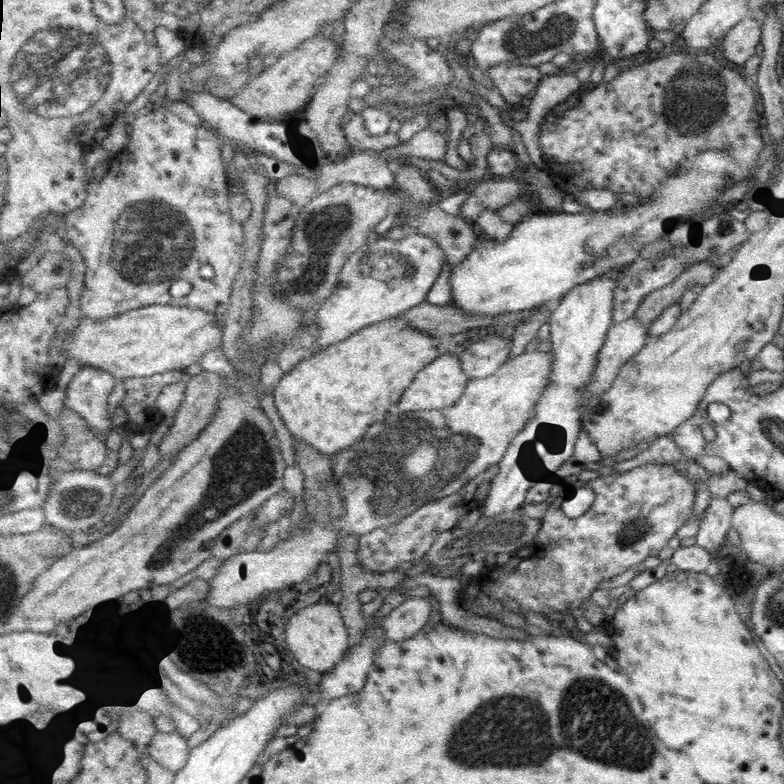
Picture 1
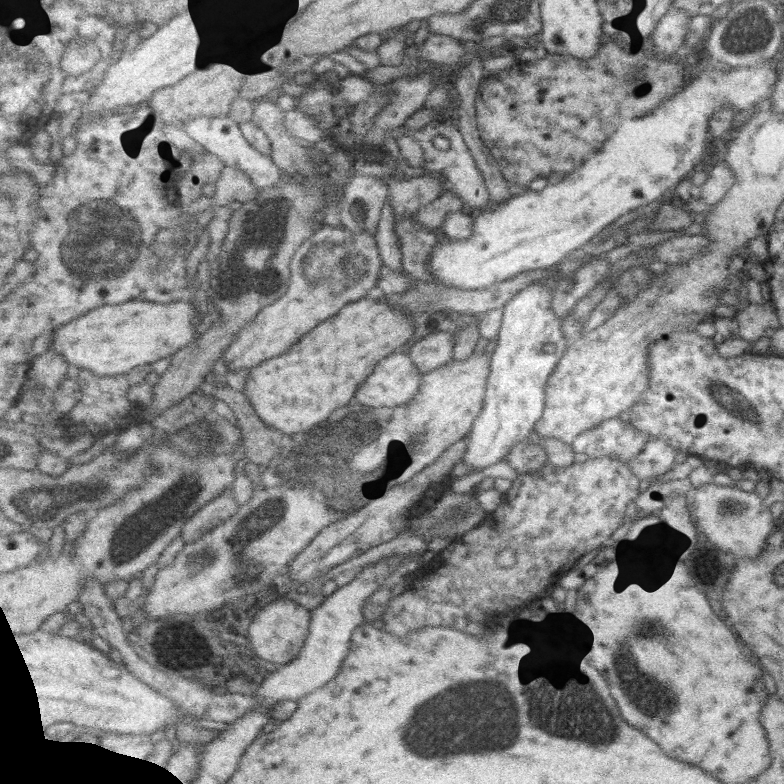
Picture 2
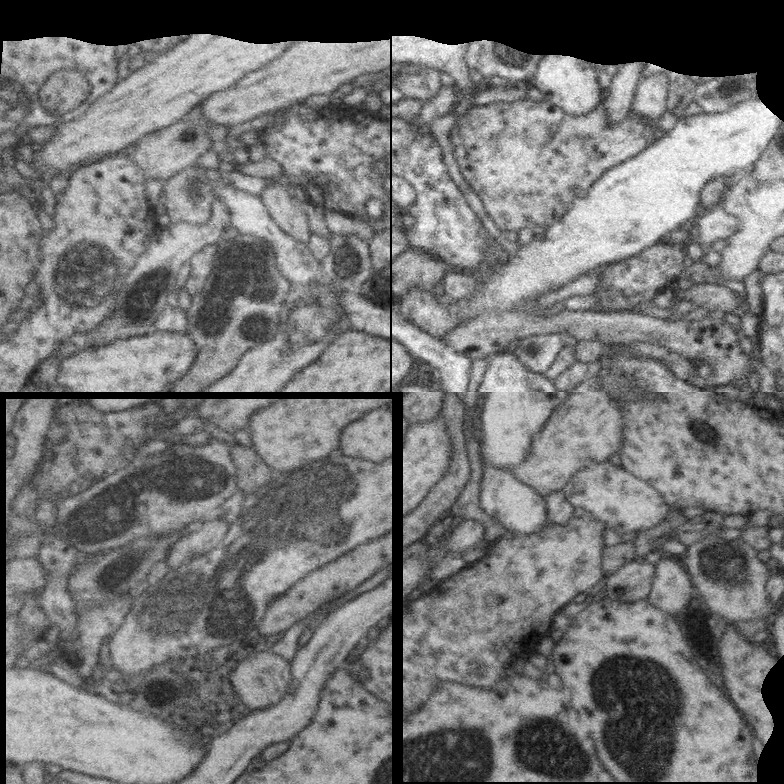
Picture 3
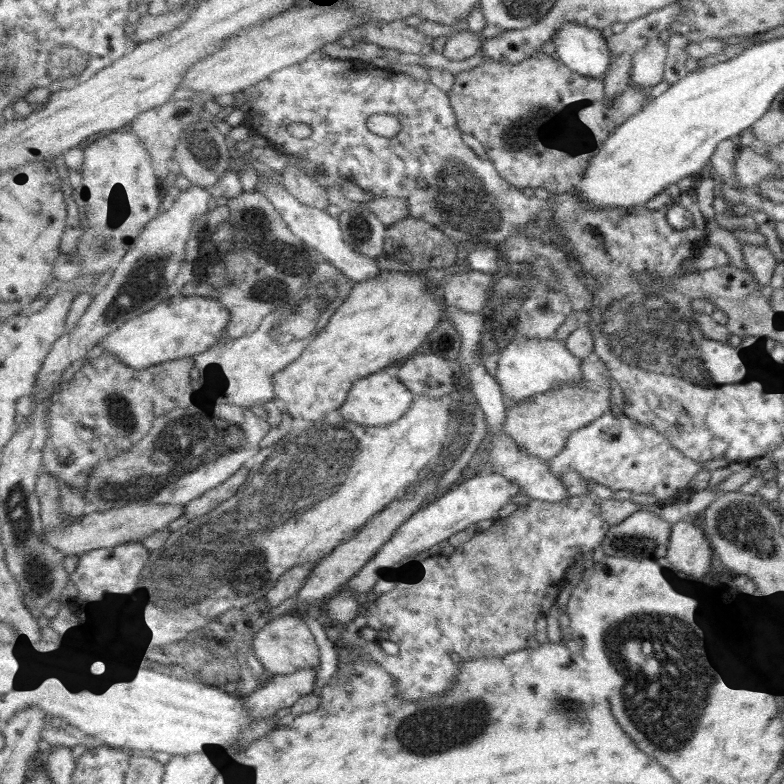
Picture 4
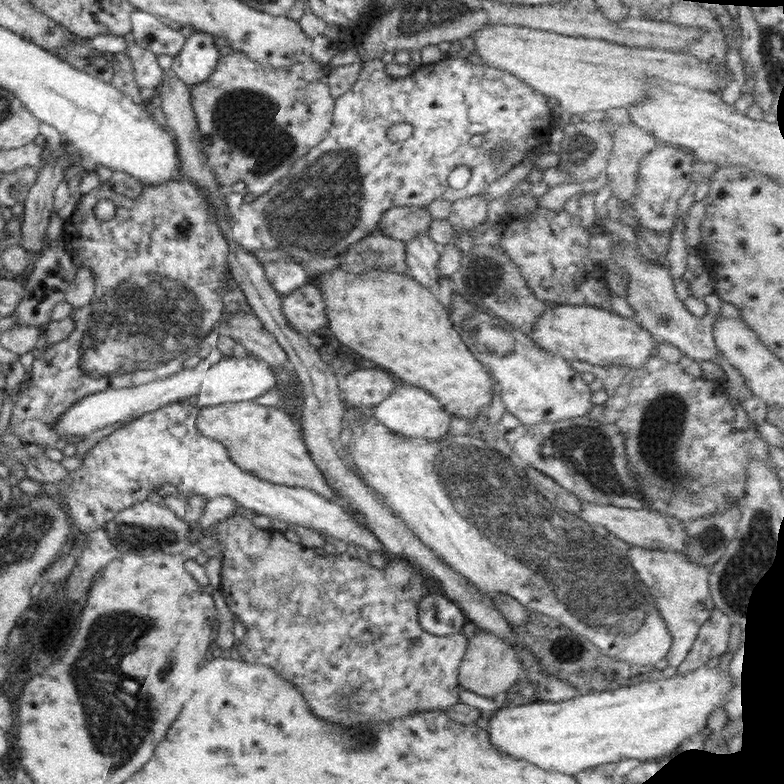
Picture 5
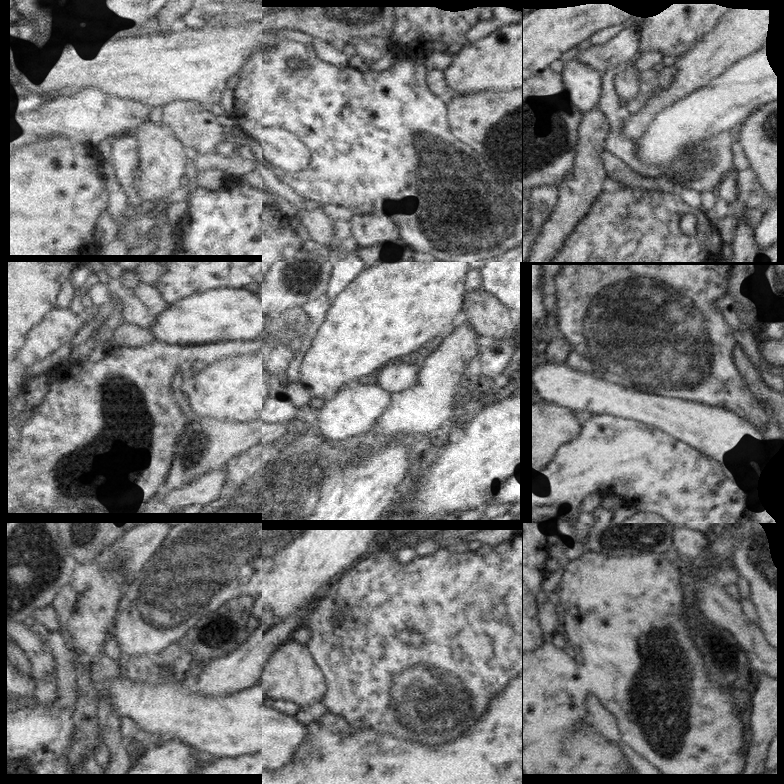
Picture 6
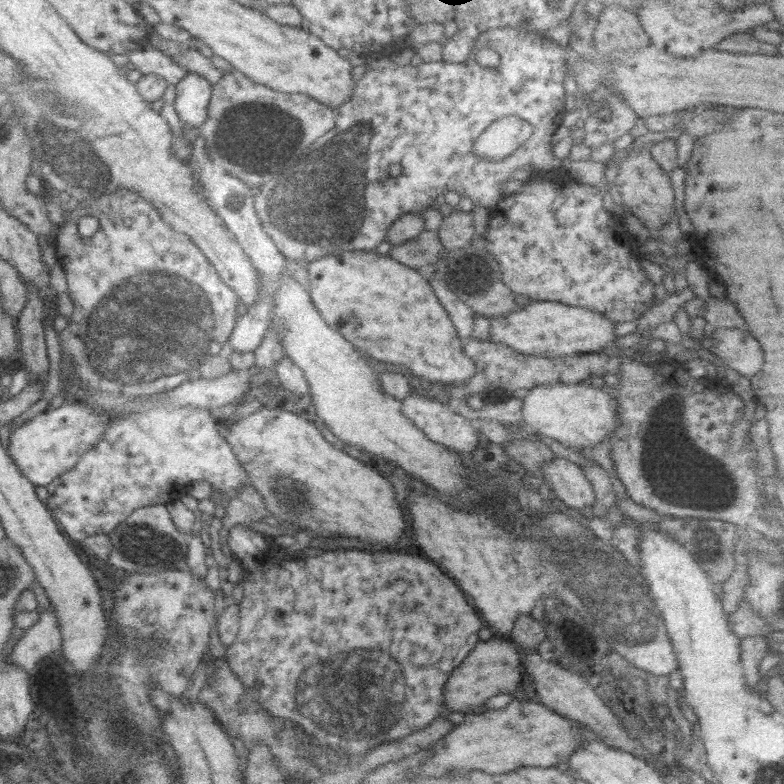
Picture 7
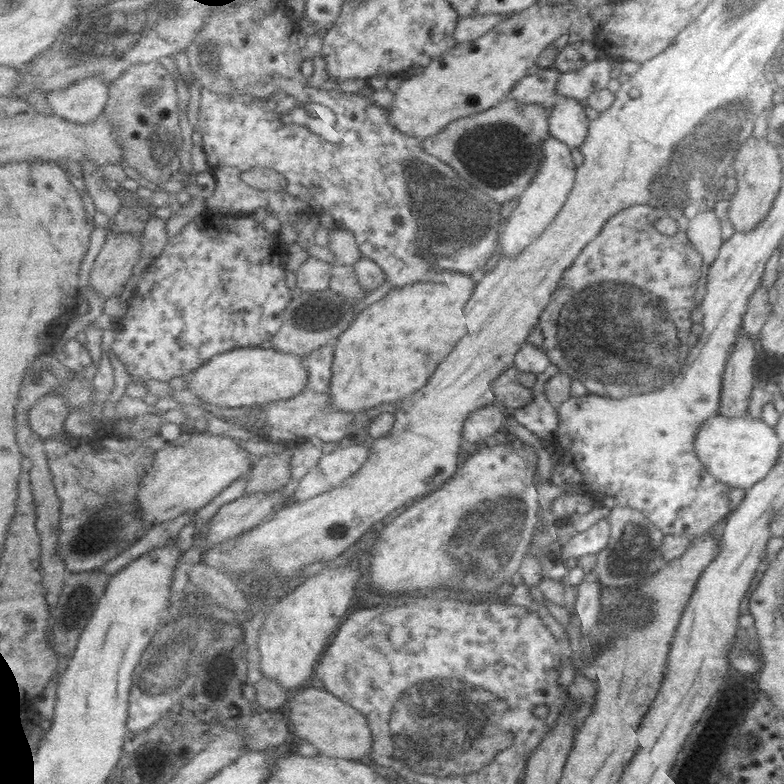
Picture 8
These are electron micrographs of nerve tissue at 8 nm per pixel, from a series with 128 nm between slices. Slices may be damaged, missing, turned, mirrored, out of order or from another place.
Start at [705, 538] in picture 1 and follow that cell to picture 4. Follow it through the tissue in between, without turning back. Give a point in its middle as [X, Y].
[689, 550]

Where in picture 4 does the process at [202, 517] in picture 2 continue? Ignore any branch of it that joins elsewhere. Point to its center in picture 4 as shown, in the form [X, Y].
[200, 507]

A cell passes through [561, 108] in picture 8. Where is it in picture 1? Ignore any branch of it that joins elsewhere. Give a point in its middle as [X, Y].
[624, 31]

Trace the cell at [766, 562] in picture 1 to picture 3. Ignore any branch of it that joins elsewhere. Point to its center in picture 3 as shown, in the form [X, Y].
[732, 581]

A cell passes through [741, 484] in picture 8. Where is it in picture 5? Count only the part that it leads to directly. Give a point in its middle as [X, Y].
[243, 379]

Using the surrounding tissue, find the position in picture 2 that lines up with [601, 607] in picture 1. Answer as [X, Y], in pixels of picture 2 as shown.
[565, 586]

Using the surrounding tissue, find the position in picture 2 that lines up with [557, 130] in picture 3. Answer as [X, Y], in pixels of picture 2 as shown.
[565, 85]

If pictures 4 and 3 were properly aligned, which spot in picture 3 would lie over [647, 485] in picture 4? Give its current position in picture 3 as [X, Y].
[637, 530]

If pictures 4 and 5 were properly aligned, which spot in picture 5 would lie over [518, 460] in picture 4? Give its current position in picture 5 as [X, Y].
[263, 467]

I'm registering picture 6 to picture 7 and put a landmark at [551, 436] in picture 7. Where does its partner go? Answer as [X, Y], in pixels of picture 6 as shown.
[239, 426]

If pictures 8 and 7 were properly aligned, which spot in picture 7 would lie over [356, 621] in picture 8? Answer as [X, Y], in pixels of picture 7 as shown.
[438, 583]

